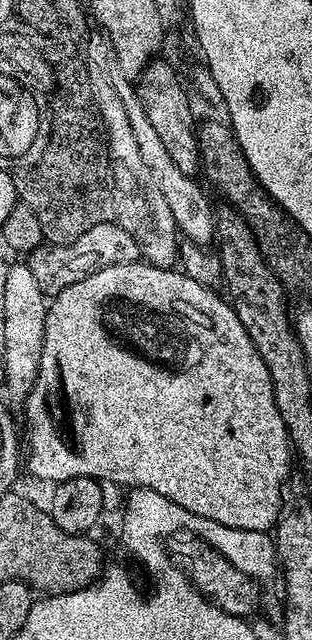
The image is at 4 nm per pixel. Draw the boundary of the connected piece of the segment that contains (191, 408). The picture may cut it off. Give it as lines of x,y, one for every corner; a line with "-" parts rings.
138,262
136,264
116,264
115,266
101,268
95,274
91,274
87,278
83,278
71,286
67,286
67,290
63,290
59,295
52,297
52,299
48,301
45,309
43,358
39,358
39,374
31,386
31,394
26,398
23,405
23,411
25,411
25,440
23,436
23,444
24,447
25,444
29,447
29,472
35,479
60,482
62,480
70,480
76,476
86,476
92,480
104,482
106,485
126,484
126,489
129,490
134,488
150,488
151,490
155,490
155,494
163,494
163,498
175,502
175,506
184,510
190,517
202,516
203,518
207,518
210,524
231,526
235,530
255,530
256,532
269,532
270,529
276,525
283,511
281,491
285,488
285,479
289,476
289,467
295,464
293,445
289,438
287,426
279,414
279,406
275,402
273,382
271,380
271,374
267,370
267,362
263,362
259,350
255,348
255,342
251,342
251,338
247,334
243,322
239,322
237,311
233,308
232,303
230,303
224,295
221,295
222,297
216,296
213,291
214,289
210,287
210,285
195,282
195,278
186,276
185,273
180,270
174,270
173,268
157,268
154,264
148,262

